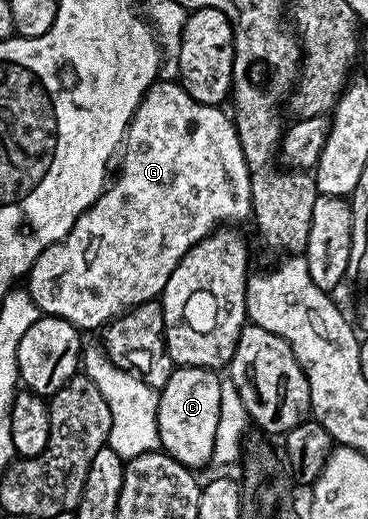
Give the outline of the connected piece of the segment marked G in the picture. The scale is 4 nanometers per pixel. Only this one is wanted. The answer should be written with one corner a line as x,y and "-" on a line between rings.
156,81
151,84
149,90
143,94
143,100
137,105
135,116
131,118
131,123
127,127
125,142
121,147
123,164
119,167
119,176
116,179
114,176
113,182
104,190
103,196
88,211
81,213
81,217
77,217
73,229
69,229
69,233
64,239
49,245
49,249
45,249
41,253
41,257
37,257
37,261
33,261
31,270
25,276
27,292
31,294
33,301
38,305
43,315
61,317
83,333
95,330
98,332
106,327
111,320
125,314
131,308
147,303
151,299
159,299
163,293
163,286
173,273
173,269
177,269
181,257
185,257
185,253
189,249
193,249
193,245
197,245
216,230
217,225
239,225
235,223
250,217
251,207
253,211
253,199
251,203
251,175
253,175
253,171
245,161
245,153
241,149
241,141
235,131
232,116
228,112
226,115
223,110
222,106
199,104
193,97
189,97
189,93
178,82

